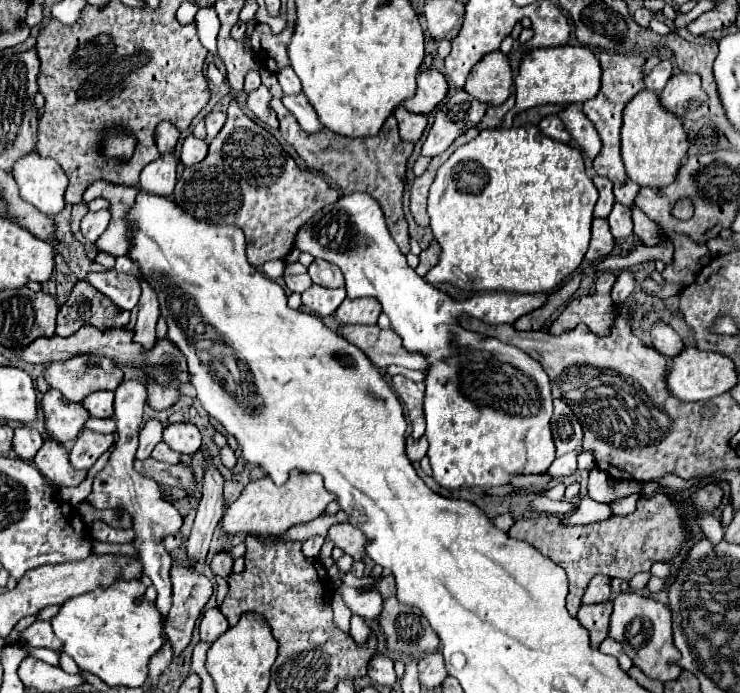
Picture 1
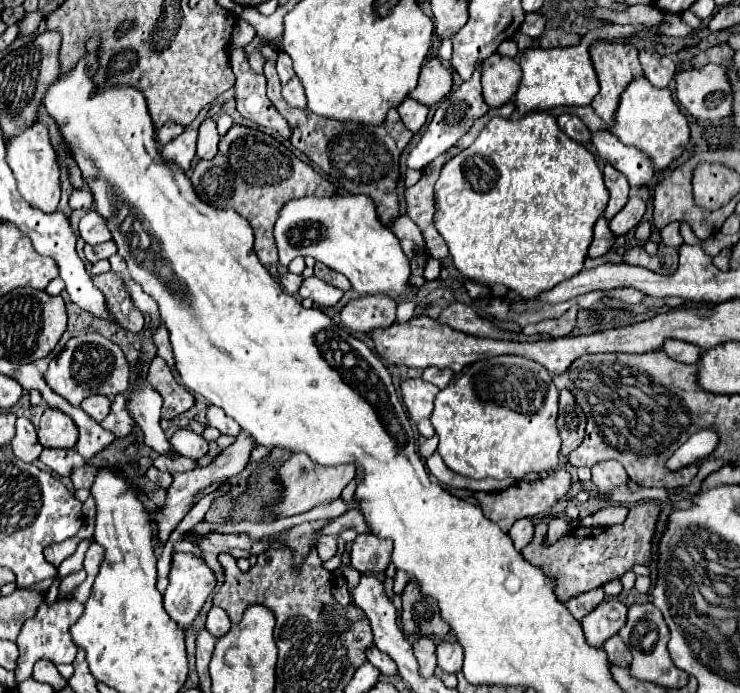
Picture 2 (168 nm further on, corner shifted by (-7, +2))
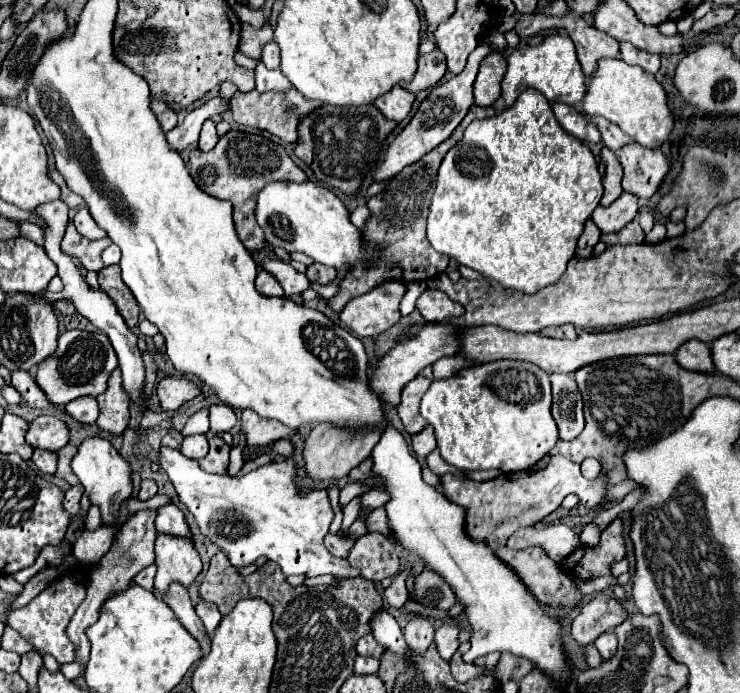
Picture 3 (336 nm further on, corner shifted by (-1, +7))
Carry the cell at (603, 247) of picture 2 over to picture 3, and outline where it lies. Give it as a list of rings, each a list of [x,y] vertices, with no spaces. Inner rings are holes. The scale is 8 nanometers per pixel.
[[[589,218],[587,222],[585,222],[585,230],[583,230],[583,234],[581,234],[581,238],[579,238],[579,248],[593,248],[597,242],[599,242],[599,238],[601,238],[601,230],[595,226],[595,222]]]

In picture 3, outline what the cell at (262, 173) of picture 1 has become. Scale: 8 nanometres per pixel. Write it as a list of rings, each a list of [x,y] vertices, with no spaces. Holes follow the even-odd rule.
[[[229,130],[225,136],[219,138],[217,146],[211,152],[201,152],[201,150],[191,150],[189,154],[189,172],[195,180],[195,184],[209,196],[219,198],[219,200],[229,200],[233,204],[233,220],[237,234],[245,248],[249,252],[259,252],[265,246],[265,238],[261,232],[261,226],[255,220],[255,208],[257,208],[257,192],[265,188],[265,184],[279,180],[279,182],[305,182],[307,176],[305,172],[287,156],[283,146],[255,146],[251,152],[251,140],[245,136],[245,132]],[[245,156],[255,156],[253,162],[245,162]]]

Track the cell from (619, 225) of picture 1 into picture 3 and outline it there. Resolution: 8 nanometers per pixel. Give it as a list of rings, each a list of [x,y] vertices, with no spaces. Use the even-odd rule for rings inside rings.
[[[623,192],[611,206],[607,208],[597,206],[591,218],[595,220],[601,232],[619,232],[637,216],[637,212],[639,212],[639,198],[629,192]]]

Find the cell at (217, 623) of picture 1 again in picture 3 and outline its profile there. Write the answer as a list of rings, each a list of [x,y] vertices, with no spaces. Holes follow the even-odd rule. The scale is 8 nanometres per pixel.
[[[201,600],[201,602],[197,604],[195,612],[197,612],[197,616],[203,620],[207,634],[213,634],[213,630],[215,630],[215,628],[219,626],[219,622],[221,622],[221,612],[217,610],[217,606]]]

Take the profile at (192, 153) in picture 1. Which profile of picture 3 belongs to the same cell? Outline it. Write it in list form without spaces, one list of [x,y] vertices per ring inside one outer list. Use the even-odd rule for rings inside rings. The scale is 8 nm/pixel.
[[[207,120],[203,124],[203,128],[201,128],[201,138],[199,138],[199,144],[197,144],[199,150],[201,152],[209,152],[217,144],[217,140],[219,140],[219,136],[215,132],[215,122],[213,120]]]

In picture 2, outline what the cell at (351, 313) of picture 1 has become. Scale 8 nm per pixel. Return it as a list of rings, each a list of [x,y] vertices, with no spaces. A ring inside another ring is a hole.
[[[365,295],[349,301],[341,311],[341,323],[357,333],[371,333],[395,323],[397,301],[389,295]]]

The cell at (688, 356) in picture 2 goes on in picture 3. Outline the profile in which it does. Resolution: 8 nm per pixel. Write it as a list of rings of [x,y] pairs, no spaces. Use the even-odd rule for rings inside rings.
[[[689,340],[675,352],[675,360],[689,370],[699,372],[713,372],[713,360],[709,352],[709,344],[703,344],[699,340]]]

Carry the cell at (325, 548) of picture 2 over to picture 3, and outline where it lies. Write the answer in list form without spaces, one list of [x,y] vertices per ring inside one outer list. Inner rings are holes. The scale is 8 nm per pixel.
[[[327,534],[325,536],[325,548],[333,554],[333,556],[339,556],[339,558],[345,558],[351,550],[355,540],[349,540],[349,538],[343,538],[341,534]]]

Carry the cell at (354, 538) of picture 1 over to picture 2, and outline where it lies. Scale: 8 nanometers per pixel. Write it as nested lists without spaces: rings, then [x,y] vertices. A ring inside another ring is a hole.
[[[359,535],[351,545],[351,563],[359,573],[385,573],[391,563],[393,541],[377,535]]]

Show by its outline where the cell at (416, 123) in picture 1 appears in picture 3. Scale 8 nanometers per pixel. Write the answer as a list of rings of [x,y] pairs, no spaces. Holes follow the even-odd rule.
[[[393,86],[389,92],[385,92],[383,96],[379,96],[375,100],[375,106],[389,118],[395,122],[403,122],[407,118],[407,114],[411,112],[415,96],[407,90],[403,90],[401,86]]]

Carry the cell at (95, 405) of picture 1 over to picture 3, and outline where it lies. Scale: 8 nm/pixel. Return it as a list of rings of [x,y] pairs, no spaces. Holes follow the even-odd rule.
[[[81,396],[73,402],[69,402],[65,406],[65,410],[75,418],[75,420],[81,420],[85,424],[93,424],[99,416],[99,406],[97,406],[97,400],[93,396]]]

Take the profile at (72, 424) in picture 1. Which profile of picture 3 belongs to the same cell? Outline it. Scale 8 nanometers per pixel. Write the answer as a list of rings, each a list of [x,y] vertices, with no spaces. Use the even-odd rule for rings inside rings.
[[[43,414],[31,422],[27,442],[33,448],[45,448],[57,452],[69,442],[69,428],[55,414]]]

